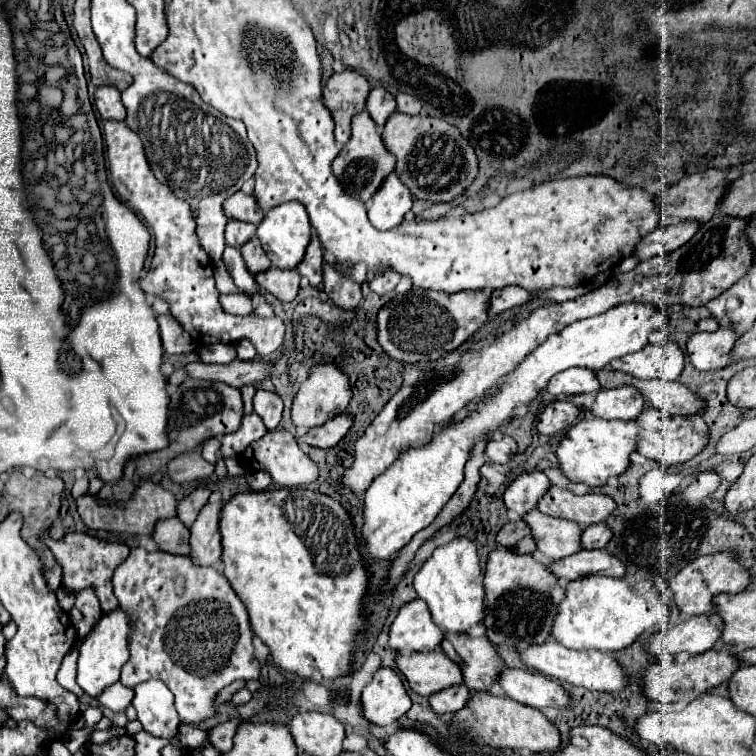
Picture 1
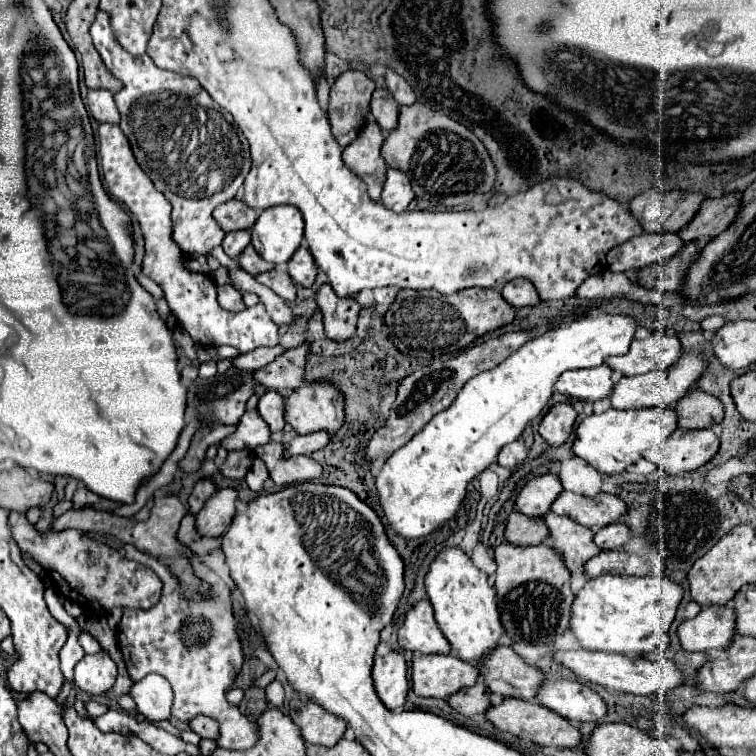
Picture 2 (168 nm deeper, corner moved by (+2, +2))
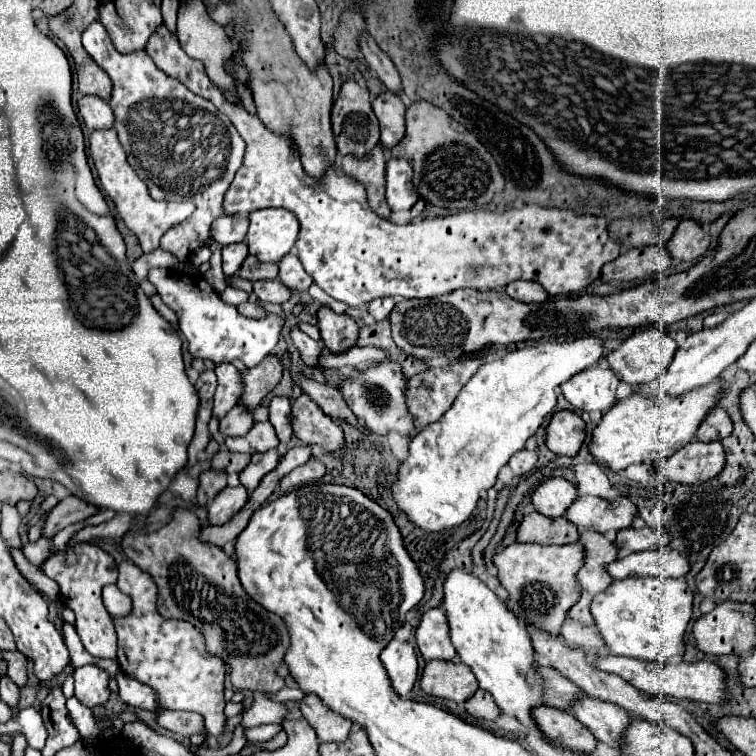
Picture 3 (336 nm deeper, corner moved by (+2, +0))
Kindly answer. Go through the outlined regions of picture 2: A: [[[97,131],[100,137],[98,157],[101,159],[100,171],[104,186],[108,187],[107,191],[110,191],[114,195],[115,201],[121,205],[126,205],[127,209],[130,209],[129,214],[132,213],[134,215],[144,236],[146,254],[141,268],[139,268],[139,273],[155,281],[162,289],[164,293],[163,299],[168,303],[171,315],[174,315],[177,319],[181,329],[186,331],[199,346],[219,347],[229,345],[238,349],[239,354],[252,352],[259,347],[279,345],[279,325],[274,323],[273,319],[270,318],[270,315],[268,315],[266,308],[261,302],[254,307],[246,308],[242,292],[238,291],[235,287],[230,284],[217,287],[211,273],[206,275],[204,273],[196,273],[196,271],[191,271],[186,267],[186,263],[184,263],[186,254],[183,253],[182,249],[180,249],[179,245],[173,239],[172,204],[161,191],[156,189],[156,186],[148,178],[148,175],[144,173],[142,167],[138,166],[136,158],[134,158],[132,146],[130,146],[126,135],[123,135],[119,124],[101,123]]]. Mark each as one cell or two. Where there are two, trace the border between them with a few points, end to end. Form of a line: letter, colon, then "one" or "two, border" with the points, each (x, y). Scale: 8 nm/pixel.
A: two, border (217, 287), (216, 300), (223, 308), (231, 311), (239, 311), (246, 308)

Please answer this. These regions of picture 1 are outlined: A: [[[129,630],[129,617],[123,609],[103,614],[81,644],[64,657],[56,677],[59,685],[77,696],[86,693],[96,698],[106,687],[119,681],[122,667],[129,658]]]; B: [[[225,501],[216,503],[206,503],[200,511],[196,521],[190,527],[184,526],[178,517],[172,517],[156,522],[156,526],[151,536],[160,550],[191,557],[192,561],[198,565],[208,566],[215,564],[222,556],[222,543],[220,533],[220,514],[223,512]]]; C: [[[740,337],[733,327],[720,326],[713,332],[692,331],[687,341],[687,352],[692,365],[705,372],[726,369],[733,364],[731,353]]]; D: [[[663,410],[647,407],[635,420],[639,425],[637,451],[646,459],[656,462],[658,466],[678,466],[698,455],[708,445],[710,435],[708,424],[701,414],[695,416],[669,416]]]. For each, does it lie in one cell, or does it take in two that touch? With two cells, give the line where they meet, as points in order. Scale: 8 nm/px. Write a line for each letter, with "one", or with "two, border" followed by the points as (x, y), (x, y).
A: two, border (76, 648), (78, 657), (75, 681), (85, 692)
B: two, border (189, 527), (189, 542), (189, 556)
C: one
D: one

